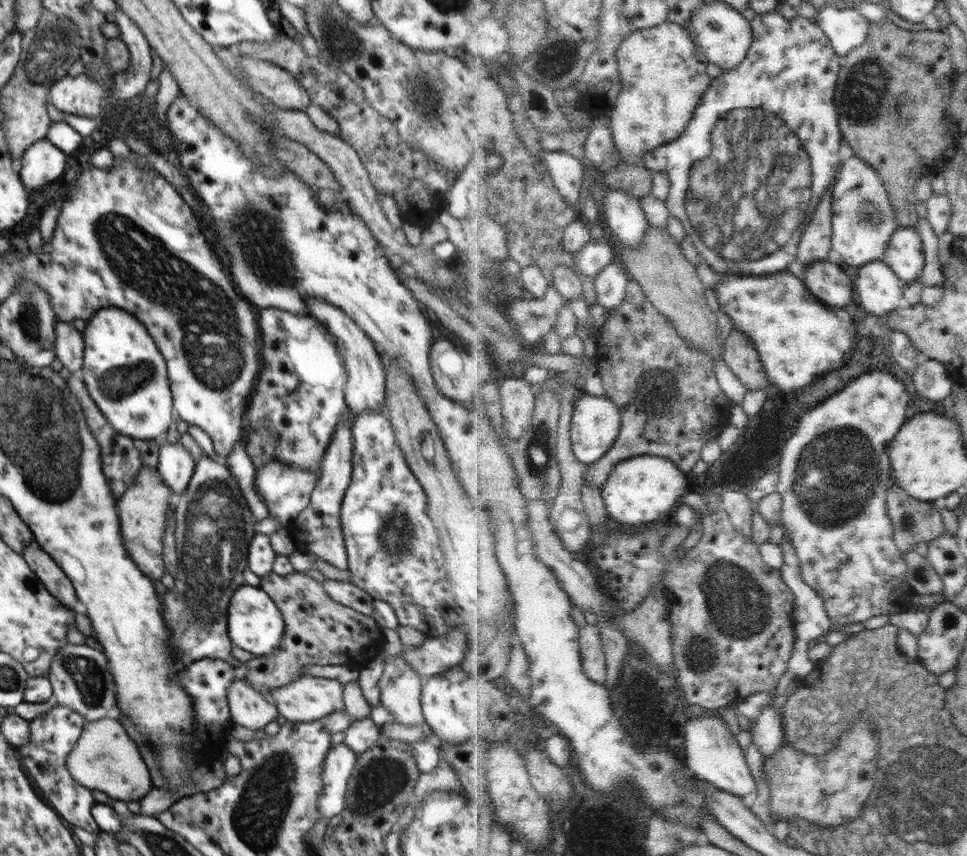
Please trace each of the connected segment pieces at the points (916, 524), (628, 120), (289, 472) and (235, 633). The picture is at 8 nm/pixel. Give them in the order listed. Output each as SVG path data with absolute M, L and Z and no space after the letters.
M896 483L889 491L888 508L895 523L895 540L900 551L905 554L914 551L920 542L932 542L935 538L948 533L948 522L944 522L944 514L940 513L940 508L944 507L942 501L920 502L912 496L908 490L904 489L900 483Z
M669 19L664 24L654 28L644 28L634 31L624 40L618 49L617 60L620 64L624 88L617 100L614 110L610 112L615 144L622 152L622 159L631 165L646 165L644 154L656 152L660 146L674 142L692 124L696 117L696 109L704 100L708 89L712 88L713 76L709 74L707 63L700 62L696 56L695 35L678 22Z
M273 462L262 468L258 480L256 480L257 494L262 496L266 504L269 516L274 517L280 525L290 527L295 519L309 504L310 494L319 480L319 472L315 470L301 470L288 464Z
M242 585L232 593L228 607L228 636L236 646L258 656L272 654L284 636L284 619L276 603L259 586Z

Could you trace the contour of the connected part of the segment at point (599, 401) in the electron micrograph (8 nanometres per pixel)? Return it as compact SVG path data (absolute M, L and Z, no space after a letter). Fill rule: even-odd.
M587 393L578 399L575 406L574 427L572 428L573 447L579 460L589 467L603 461L603 458L611 452L612 447L619 442L623 431L623 415L618 404L607 394L592 396Z

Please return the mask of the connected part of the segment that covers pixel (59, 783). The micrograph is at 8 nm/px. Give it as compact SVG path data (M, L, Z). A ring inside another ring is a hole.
M56 704L48 712L33 718L29 723L30 738L24 746L20 746L18 749L26 770L34 778L34 782L44 794L45 800L69 826L80 827L91 833L100 832L100 828L92 816L92 809L94 805L98 804L92 790L74 780L66 766L67 756L80 738L86 719L70 707Z

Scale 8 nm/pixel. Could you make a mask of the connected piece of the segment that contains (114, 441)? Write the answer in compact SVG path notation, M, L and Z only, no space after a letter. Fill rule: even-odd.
M63 371L68 387L70 387L73 396L78 399L78 403L81 405L85 420L88 422L89 430L93 433L93 436L100 446L103 474L106 476L108 485L110 485L112 497L114 497L114 501L118 504L120 497L124 496L124 491L128 489L128 486L136 483L135 479L144 466L141 454L134 446L132 438L116 438L116 432L114 432L113 427L108 423L107 418L101 414L101 411L93 402L92 398L88 396L88 392L86 392L86 388L84 388L85 384L83 380L73 378L68 373L67 371Z

